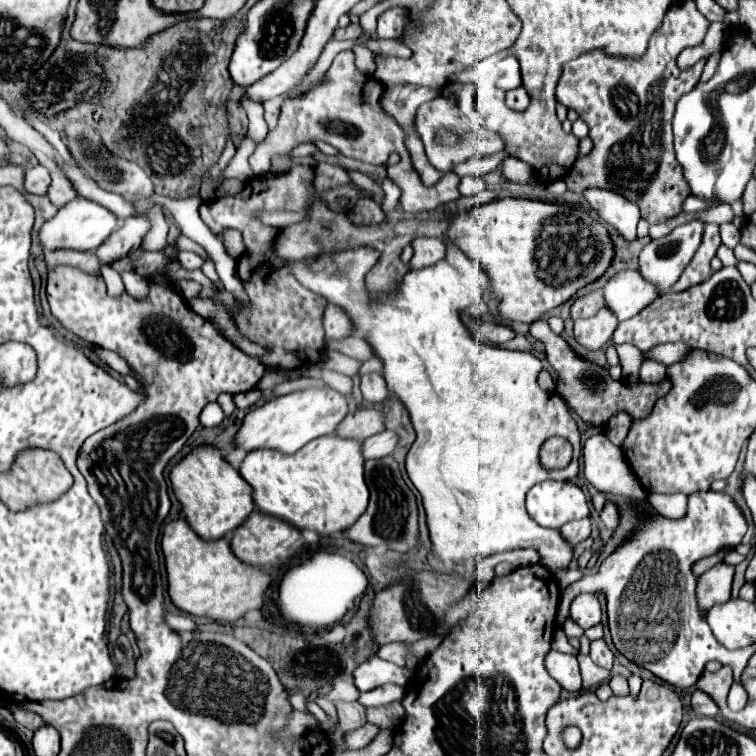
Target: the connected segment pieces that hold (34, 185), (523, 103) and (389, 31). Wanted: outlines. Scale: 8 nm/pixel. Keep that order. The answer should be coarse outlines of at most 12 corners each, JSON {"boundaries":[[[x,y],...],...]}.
{"boundaries":[[[42,165],[28,169],[24,187],[44,197],[50,187],[50,173]],[[524,87],[506,93],[506,105],[512,111],[528,107],[528,93]],[[394,7],[378,17],[380,39],[400,39],[408,9]]]}

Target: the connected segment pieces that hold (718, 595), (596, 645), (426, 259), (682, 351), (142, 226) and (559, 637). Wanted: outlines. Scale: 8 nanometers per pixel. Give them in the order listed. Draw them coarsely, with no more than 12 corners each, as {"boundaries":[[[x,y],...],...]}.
{"boundaries":[[[734,565],[712,567],[698,579],[698,603],[710,609],[730,599]],[[604,639],[592,641],[590,657],[596,665],[612,669],[614,655]],[[436,237],[414,241],[412,269],[436,263],[446,255]],[[686,343],[658,345],[646,359],[664,365],[684,361],[692,349]],[[128,217],[98,249],[100,263],[136,251],[148,221]],[[562,628],[554,633],[551,648],[578,655]]]}

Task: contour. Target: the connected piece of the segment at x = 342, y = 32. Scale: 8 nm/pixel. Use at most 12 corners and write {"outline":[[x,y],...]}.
{"outline":[[350,23],[336,29],[332,39],[358,39],[362,27]]}

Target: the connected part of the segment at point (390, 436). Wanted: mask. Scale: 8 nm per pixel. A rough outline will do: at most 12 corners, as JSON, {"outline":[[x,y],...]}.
{"outline":[[376,433],[362,441],[364,459],[386,457],[398,435]]}

